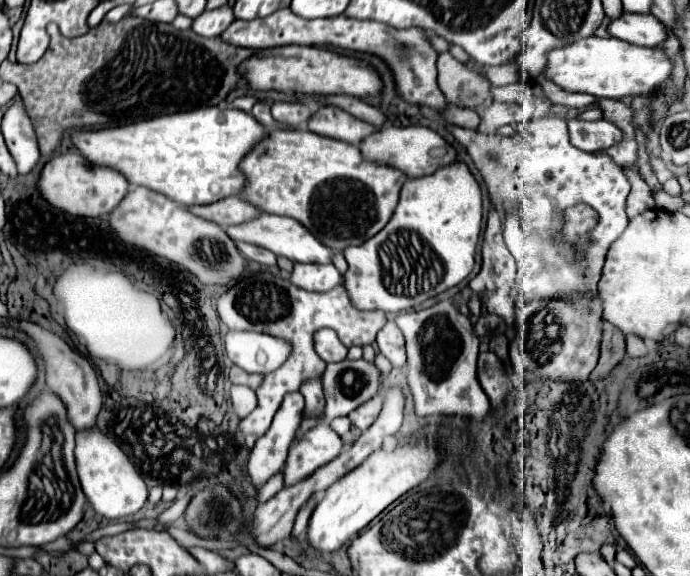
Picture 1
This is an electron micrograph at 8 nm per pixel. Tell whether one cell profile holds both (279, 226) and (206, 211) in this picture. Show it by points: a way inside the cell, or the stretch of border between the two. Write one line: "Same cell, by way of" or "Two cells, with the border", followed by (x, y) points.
Two cells, with the border (226, 230), (226, 228), (229, 228), (230, 226), (240, 225), (243, 223), (248, 223), (249, 221), (254, 221), (255, 219), (258, 219), (264, 212)

